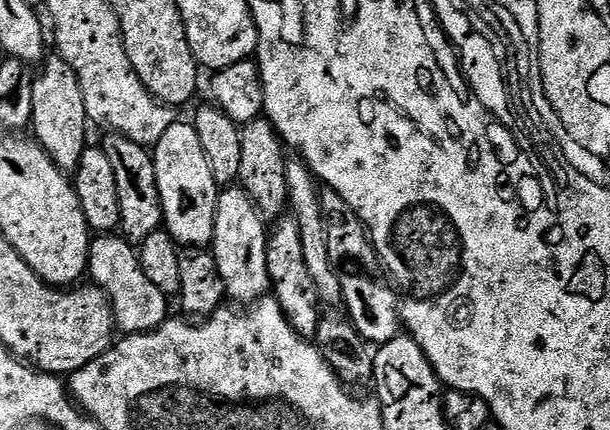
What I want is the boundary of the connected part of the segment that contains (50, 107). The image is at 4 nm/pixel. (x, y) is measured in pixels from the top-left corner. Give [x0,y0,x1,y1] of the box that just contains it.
[30,54,90,174]

